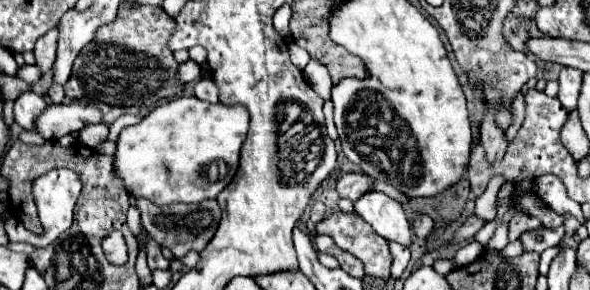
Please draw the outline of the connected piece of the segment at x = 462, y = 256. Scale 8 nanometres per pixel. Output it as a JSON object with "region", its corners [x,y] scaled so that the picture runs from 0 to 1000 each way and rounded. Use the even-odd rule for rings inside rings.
{"region":[[[802,831],[802,838],[785,845],[785,852],[775,866],[775,879],[771,879],[768,900],[775,907],[775,921],[785,921],[785,914],[802,907],[805,893],[812,893],[812,879],[819,879],[819,845],[808,838],[808,831]]]}

